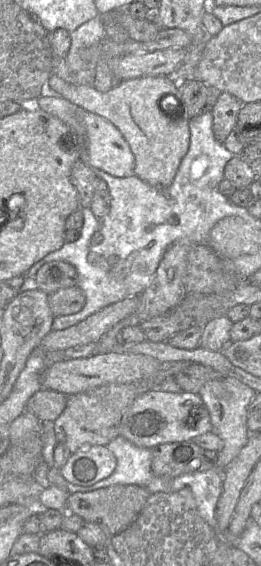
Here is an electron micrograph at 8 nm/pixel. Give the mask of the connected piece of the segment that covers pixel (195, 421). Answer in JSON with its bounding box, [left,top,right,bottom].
[120,388,213,449]

